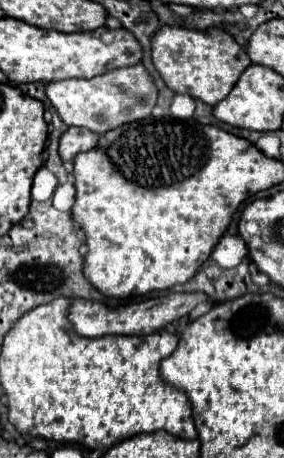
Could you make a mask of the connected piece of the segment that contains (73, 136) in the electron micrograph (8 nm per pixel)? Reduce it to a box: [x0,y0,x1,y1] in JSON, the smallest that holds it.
[60,128,98,168]

